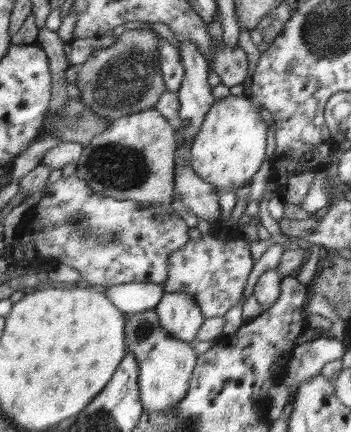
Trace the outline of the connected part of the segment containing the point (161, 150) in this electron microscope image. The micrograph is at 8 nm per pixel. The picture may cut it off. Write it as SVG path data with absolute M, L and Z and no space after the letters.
M149 108L111 121L104 132L95 136L85 146L76 166L75 176L82 180L94 193L116 200L135 200L140 205L171 206L175 192L175 142L174 122Z

